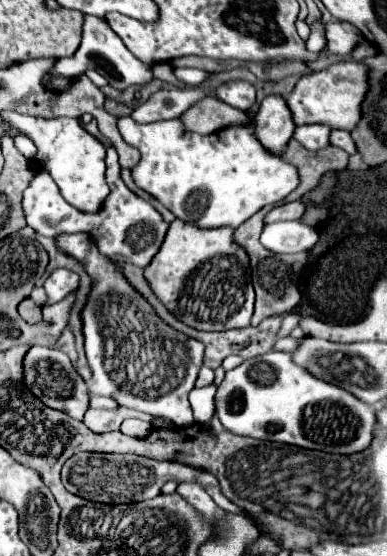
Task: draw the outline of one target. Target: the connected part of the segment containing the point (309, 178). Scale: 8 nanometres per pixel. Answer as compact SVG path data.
M291 139L289 145L287 145L287 151L285 151L285 157L287 157L287 161L291 161L299 169L301 185L307 185L307 189L299 187L299 189L291 192L286 198L288 203L299 200L305 193L313 191L321 183L321 177L327 171L343 171L347 167L349 153L345 153L339 147L327 147L327 149L321 149L321 151L309 151L299 141Z

